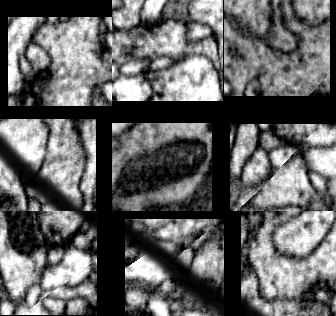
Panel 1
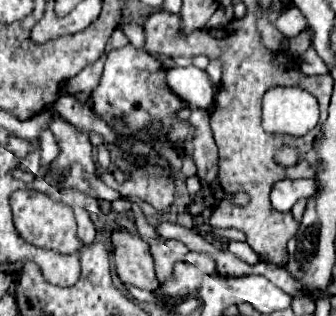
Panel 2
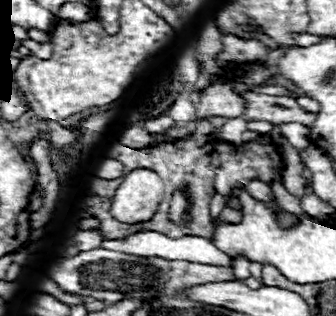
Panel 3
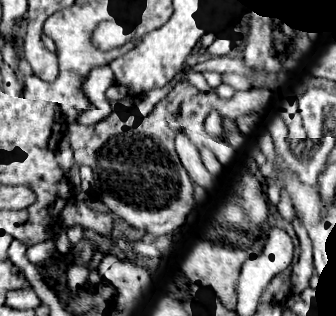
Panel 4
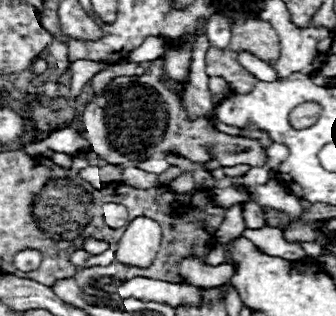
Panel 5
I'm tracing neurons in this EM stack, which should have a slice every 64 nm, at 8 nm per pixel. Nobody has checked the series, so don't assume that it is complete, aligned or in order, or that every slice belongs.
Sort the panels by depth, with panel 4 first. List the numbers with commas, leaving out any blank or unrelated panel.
4, 5, 3, 2, 1

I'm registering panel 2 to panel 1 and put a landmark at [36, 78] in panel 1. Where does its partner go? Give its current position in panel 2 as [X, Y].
[295, 44]

